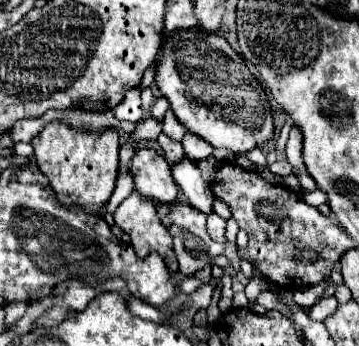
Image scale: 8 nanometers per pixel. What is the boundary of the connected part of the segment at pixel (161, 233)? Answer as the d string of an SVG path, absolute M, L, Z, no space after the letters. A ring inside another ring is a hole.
M132 192L118 210L114 212L116 226L120 226L128 236L138 258L146 258L150 252L158 252L168 264L170 272L178 272L176 254L172 250L172 236L166 226L160 224L156 216L156 206L138 192Z

